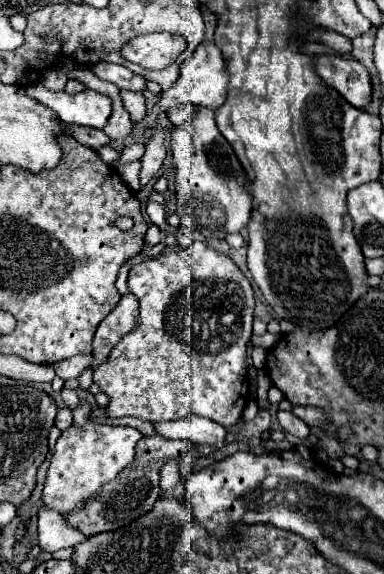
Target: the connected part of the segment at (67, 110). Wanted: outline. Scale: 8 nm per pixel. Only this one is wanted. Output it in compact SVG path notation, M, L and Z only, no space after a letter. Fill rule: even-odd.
M36 84L30 86L26 94L42 102L44 106L52 108L64 124L102 128L112 114L110 96L88 88L76 94L66 94L66 92L50 92L42 84Z

